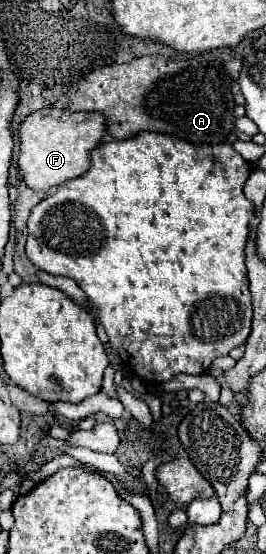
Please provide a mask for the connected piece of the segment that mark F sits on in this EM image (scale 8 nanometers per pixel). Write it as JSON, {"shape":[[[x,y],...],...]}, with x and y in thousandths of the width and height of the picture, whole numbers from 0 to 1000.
{"shape":[[[165,193],[90,215],[75,226],[75,280],[68,301],[98,334],[143,348],[301,319],[331,309],[338,273],[383,262],[406,222],[368,200],[256,200],[248,193]]]}

